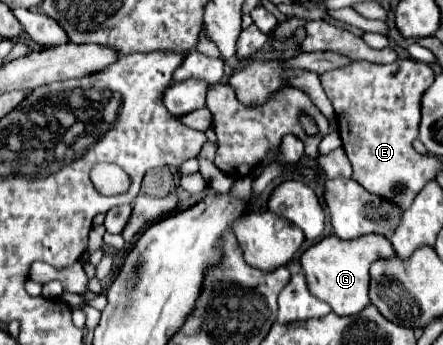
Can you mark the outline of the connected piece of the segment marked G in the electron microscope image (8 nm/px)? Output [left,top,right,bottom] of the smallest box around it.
[300,235,394,315]

